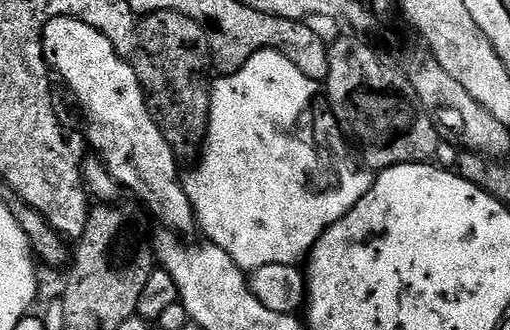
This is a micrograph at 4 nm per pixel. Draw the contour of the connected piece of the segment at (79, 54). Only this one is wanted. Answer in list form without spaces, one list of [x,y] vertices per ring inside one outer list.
[[[76,18],[52,19],[45,24],[42,32],[42,53],[53,74],[55,76],[58,74],[70,86],[71,93],[78,98],[79,105],[86,110],[91,123],[90,143],[96,150],[102,151],[101,162],[119,188],[126,190],[127,187],[166,226],[163,228],[167,232],[186,237],[190,230],[195,230],[194,206],[192,201],[188,201],[188,193],[180,175],[178,179],[180,160],[168,145],[168,141],[164,141],[164,133],[160,133],[148,109],[146,94],[138,84],[133,66],[125,58],[117,55],[100,32]]]

